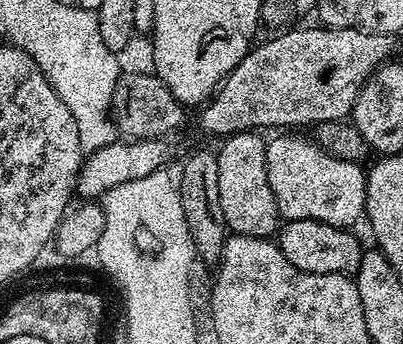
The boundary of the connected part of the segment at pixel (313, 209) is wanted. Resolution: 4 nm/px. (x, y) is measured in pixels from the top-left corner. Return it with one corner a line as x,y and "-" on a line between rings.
292,135
273,136
276,138
267,142
266,151
270,191
274,191
281,218
314,219
341,227
352,227
359,217
361,220
368,186
365,170
355,161
330,155
315,140
288,136

